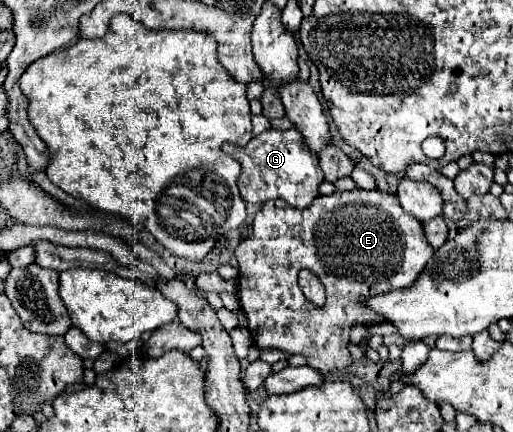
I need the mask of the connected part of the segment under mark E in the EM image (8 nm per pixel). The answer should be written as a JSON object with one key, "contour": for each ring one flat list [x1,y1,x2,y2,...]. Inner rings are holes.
{"contour":[[353,189,345,193,333,193,327,197,317,197,307,209,293,209,289,203,275,199,267,201,261,211,255,215,251,225,251,235,245,237,237,249,235,257,241,269,241,287,237,297,241,309,249,317,249,331,259,349,281,349,289,353,299,353,307,357,307,365,327,373,335,369,345,369,351,365,351,355,347,349,349,331,355,323,371,325,379,323,375,311,361,305,363,299,381,295,393,289,409,287,417,281,427,261,433,257,433,247,425,241,423,225,405,213,395,195,383,193,379,189],[301,269,313,271,327,291,325,307,317,309,311,301,305,299,297,283,297,273]]}

